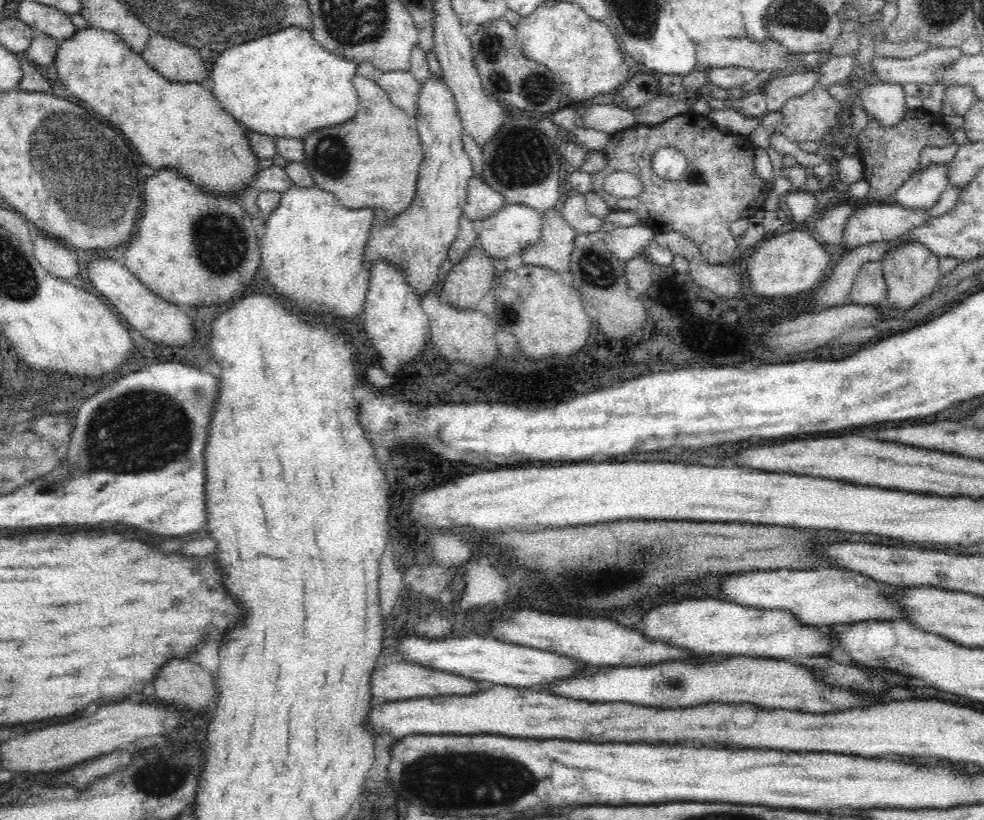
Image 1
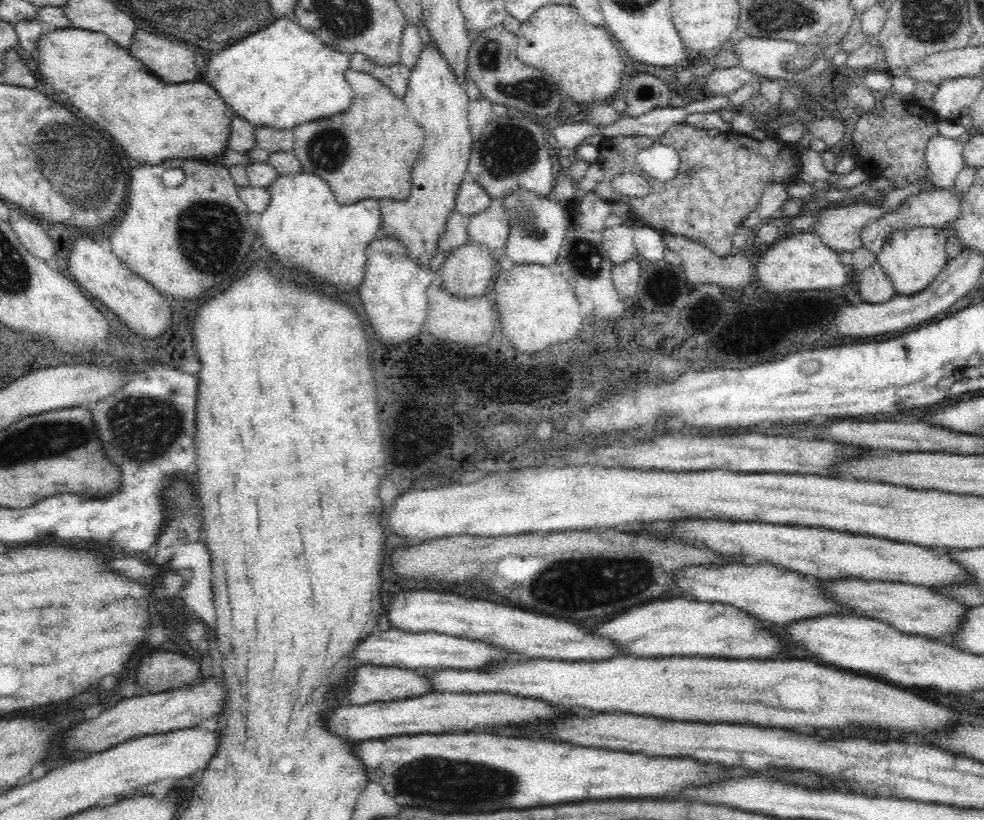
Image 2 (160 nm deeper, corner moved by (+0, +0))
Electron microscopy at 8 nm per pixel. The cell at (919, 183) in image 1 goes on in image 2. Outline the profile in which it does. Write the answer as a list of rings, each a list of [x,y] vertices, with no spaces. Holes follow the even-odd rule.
[[[939,132],[930,136],[925,148],[925,159],[928,163],[926,177],[932,189],[953,186],[958,173],[965,166],[964,145],[959,138],[944,136]]]

